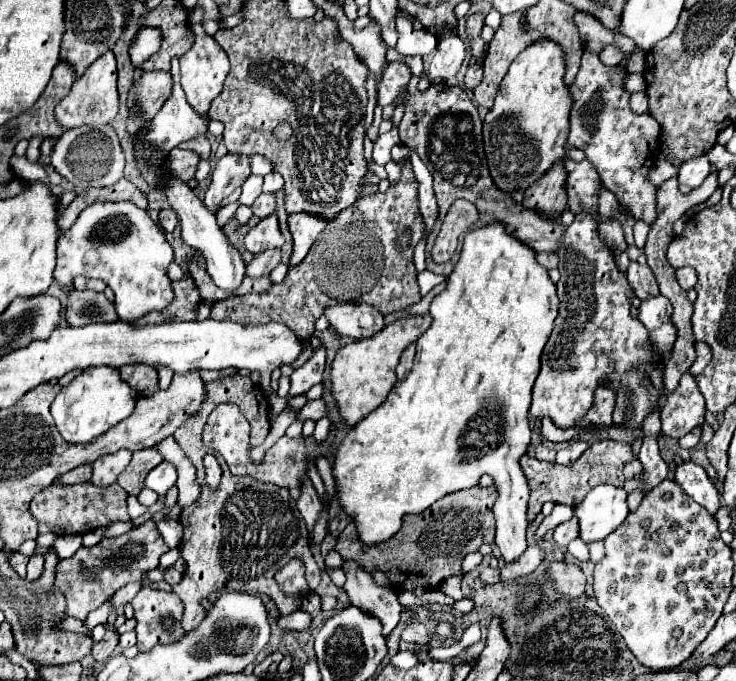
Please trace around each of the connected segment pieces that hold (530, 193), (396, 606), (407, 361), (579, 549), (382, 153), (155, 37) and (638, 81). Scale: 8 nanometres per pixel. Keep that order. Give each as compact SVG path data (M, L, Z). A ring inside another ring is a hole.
M560 159L536 183L532 183L524 191L522 205L530 209L538 209L544 215L558 217L568 203L566 177L568 177L568 171L564 169L564 159Z
M344 561L342 569L346 573L344 589L348 591L350 603L356 607L364 607L364 611L372 611L372 615L382 621L384 635L388 635L398 625L402 611L396 593L378 587L374 579L356 561Z
M410 345L410 347L402 353L402 357L400 357L400 363L398 363L398 367L396 367L396 377L398 377L398 381L402 381L402 379L410 373L410 369L412 369L412 359L414 359L414 345Z
M580 538L571 541L567 551L579 561L588 561L590 559L588 547Z
M394 127L390 131L392 135L384 133L384 135L378 135L378 139L374 141L374 153L372 153L372 159L378 163L378 165L386 165L390 161L390 149L394 145L400 143L400 137L398 137L398 129Z
M138 27L136 35L130 39L130 59L132 65L142 65L148 61L162 43L162 31L158 27Z
M632 73L628 75L628 83L626 83L630 93L638 93L638 91L646 91L646 79L642 73Z

